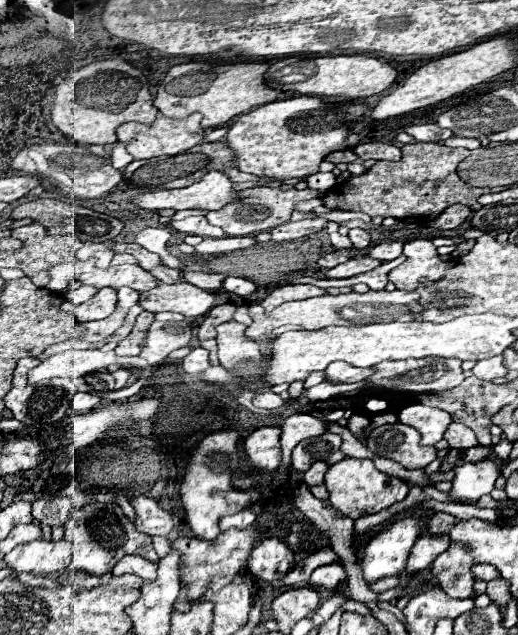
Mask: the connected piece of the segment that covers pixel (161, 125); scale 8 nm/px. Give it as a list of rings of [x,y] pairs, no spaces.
[[[194,112],[192,116],[186,116],[184,120],[172,120],[172,118],[166,118],[160,114],[152,124],[136,124],[136,122],[122,124],[120,128],[116,128],[116,134],[118,134],[120,142],[128,144],[126,148],[136,160],[148,160],[154,156],[174,156],[174,154],[180,154],[180,152],[200,144],[204,140],[206,128],[202,128],[198,112]]]

